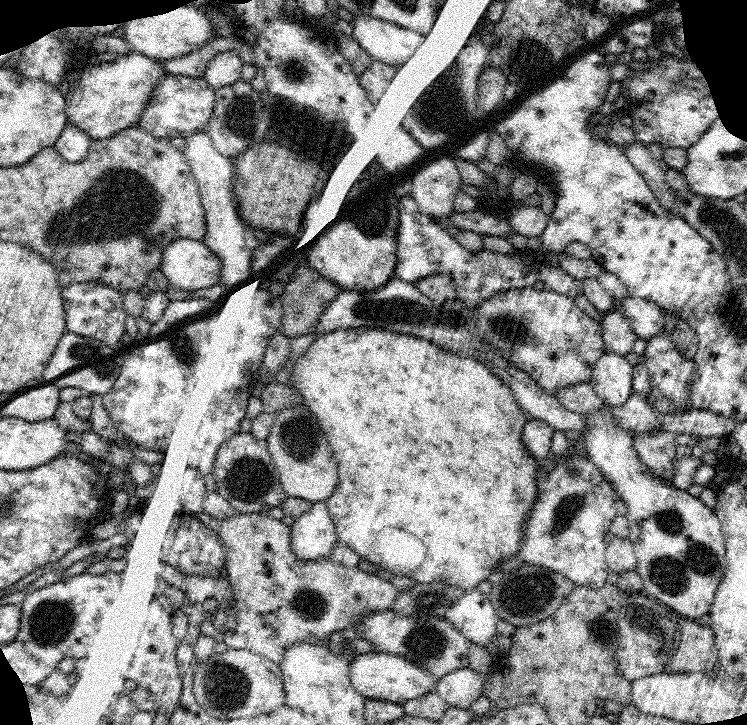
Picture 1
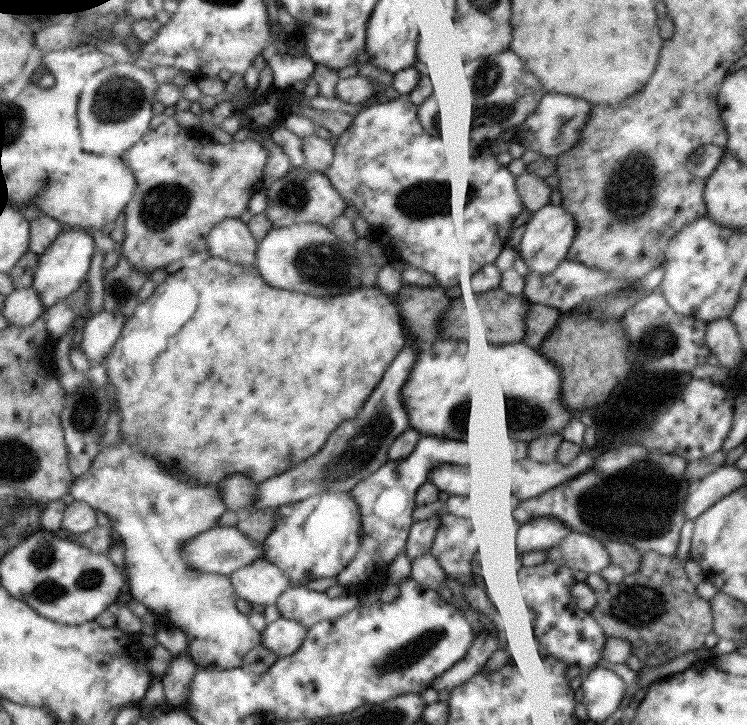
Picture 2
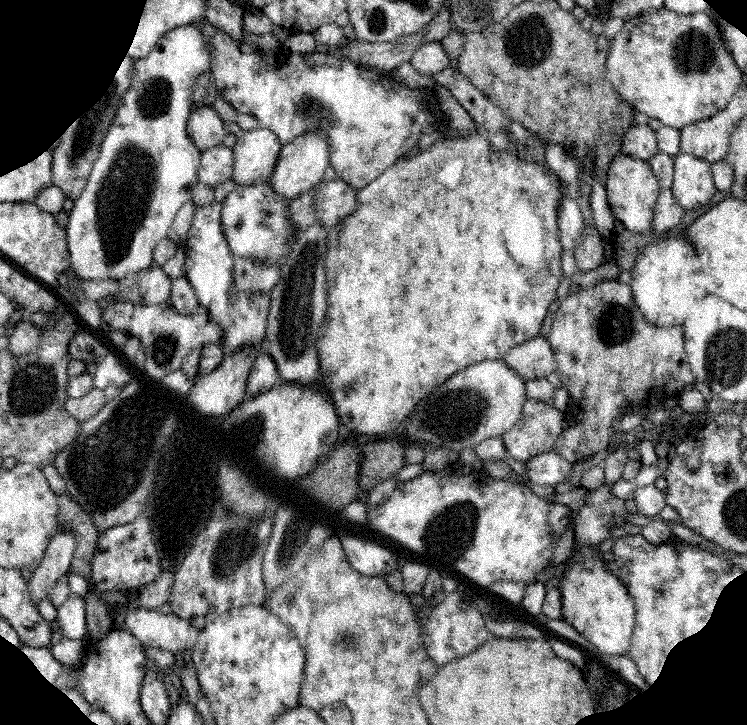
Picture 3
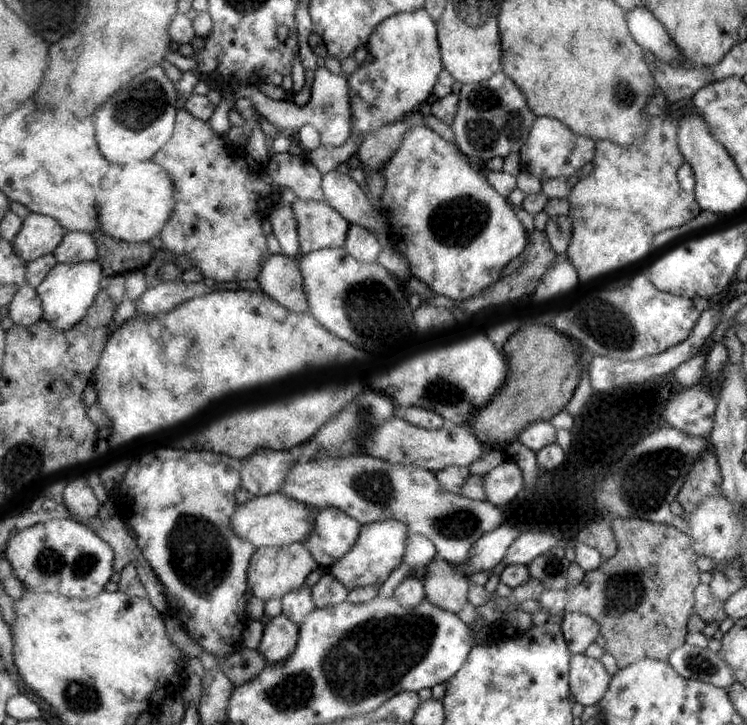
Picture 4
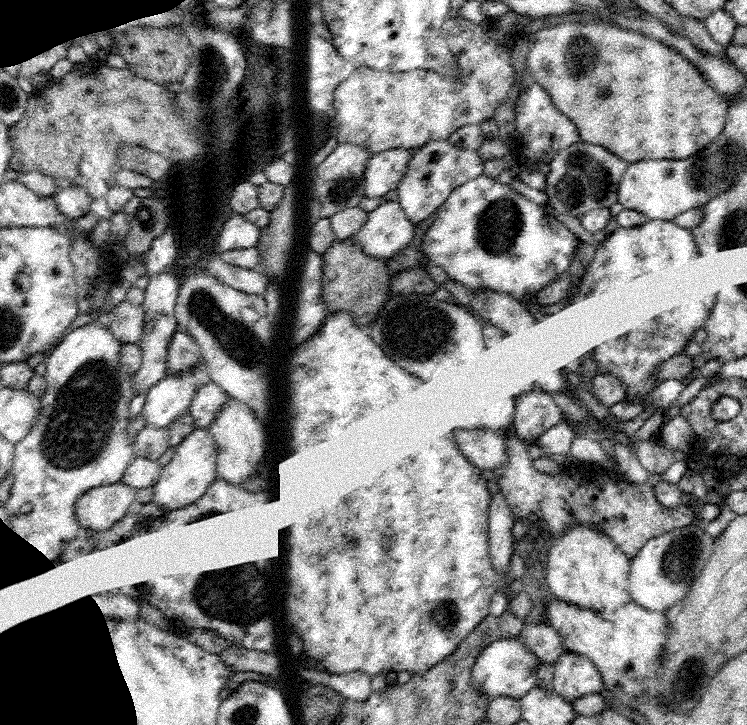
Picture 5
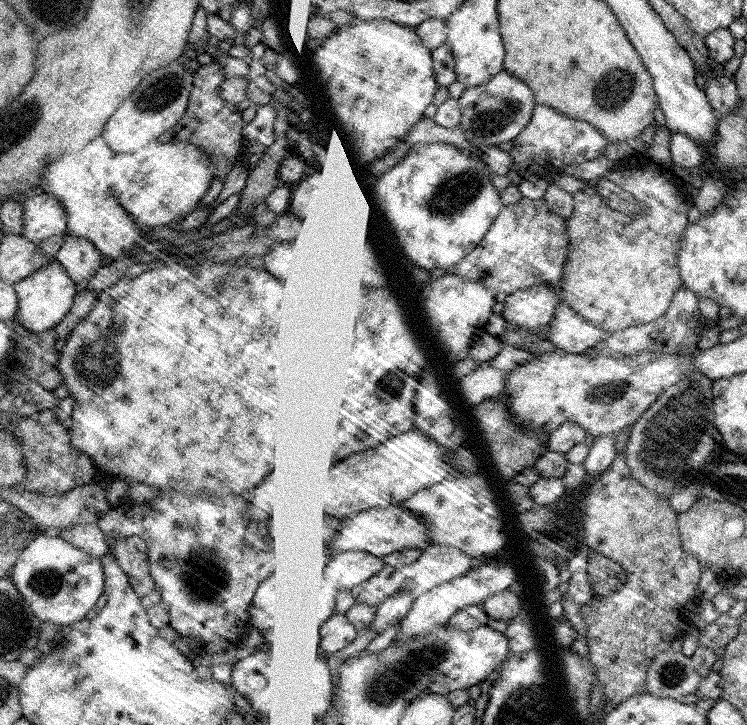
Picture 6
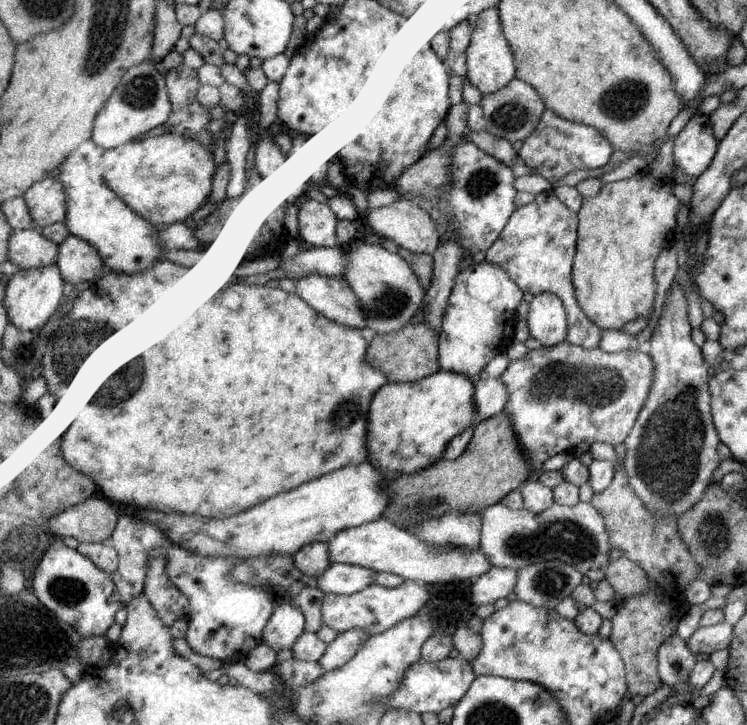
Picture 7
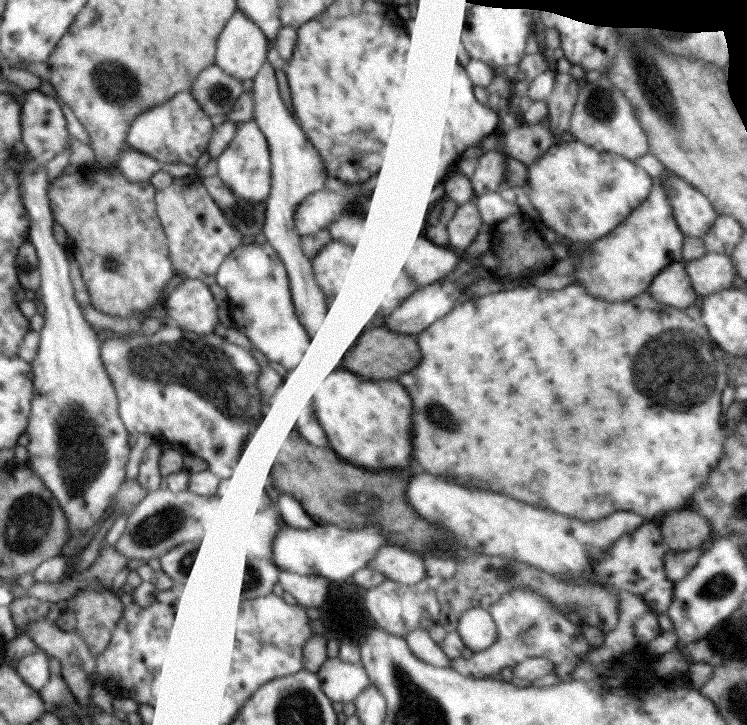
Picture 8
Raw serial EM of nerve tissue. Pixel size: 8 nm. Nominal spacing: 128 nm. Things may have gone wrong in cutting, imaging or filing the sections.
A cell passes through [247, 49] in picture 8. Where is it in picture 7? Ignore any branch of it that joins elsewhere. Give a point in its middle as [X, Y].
[489, 64]

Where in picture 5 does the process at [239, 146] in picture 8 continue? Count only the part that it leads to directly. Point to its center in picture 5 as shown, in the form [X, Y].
[489, 238]

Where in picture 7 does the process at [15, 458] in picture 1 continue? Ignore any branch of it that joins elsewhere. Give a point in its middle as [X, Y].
[354, 86]

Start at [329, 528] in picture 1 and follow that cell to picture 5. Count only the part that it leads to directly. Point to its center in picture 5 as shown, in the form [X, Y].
[484, 449]

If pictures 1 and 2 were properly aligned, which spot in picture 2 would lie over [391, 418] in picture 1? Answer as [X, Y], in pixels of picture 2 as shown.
[300, 353]

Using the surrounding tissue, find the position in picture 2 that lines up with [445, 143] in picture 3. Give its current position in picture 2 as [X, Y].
[130, 452]

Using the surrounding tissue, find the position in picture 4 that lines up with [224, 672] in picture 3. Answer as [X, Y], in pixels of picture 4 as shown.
[707, 259]

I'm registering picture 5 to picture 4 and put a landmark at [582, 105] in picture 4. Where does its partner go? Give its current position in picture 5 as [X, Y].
[581, 95]

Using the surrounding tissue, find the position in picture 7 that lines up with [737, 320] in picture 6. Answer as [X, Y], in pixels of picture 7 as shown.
[725, 322]

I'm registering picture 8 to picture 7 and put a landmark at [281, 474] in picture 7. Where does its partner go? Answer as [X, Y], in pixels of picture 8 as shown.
[482, 463]

